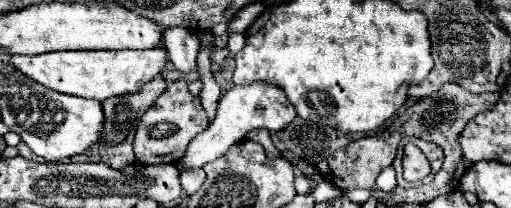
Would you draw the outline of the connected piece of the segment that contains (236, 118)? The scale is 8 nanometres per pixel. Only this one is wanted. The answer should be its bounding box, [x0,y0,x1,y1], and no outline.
[176,84,296,170]

